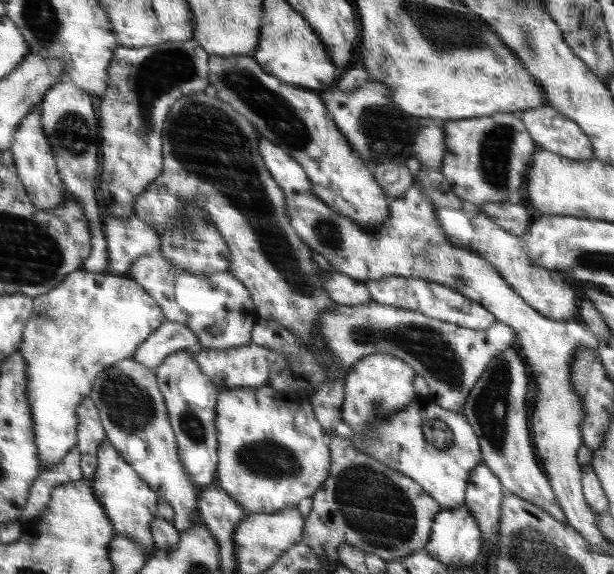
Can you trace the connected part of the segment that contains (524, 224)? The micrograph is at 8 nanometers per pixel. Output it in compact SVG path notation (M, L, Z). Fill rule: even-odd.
M517 199L510 202L486 202L480 208L482 213L488 214L502 229L517 237L524 235L524 231L528 229L528 211L517 203Z

